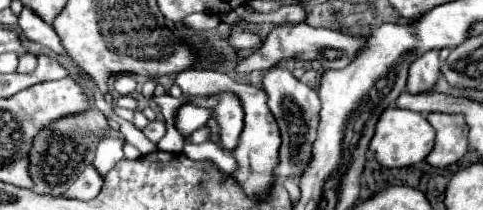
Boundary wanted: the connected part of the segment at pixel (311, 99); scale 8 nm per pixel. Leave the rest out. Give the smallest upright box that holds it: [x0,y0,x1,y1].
[263,68,319,178]

